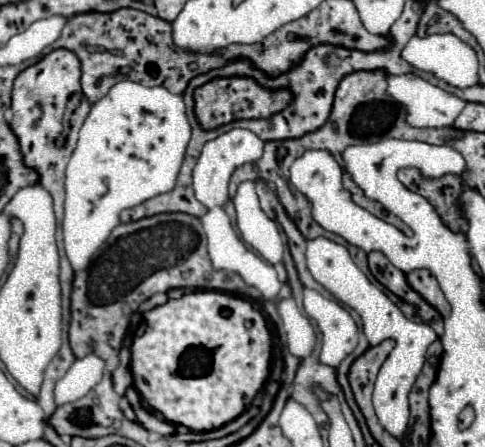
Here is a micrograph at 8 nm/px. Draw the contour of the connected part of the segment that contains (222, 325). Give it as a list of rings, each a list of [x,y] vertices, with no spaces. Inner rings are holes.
[[[194,291],[146,311],[144,319],[148,327],[144,335],[132,343],[130,371],[140,395],[150,407],[160,411],[166,421],[192,431],[218,429],[236,419],[264,385],[270,371],[272,335],[264,315],[244,297],[222,291]]]

